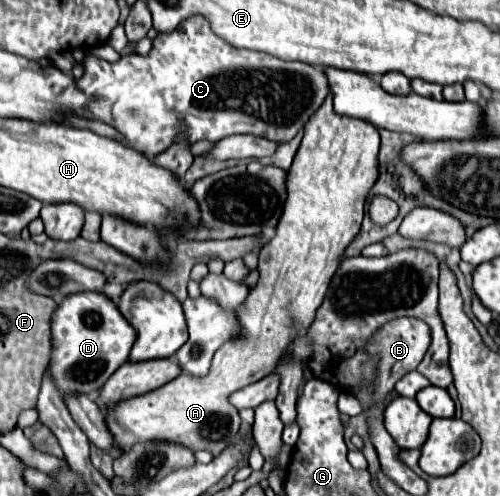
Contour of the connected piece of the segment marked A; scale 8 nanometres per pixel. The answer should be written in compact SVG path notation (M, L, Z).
M329 94L323 106L309 118L305 124L305 136L295 154L293 166L287 176L287 202L283 216L277 224L277 234L269 240L259 252L259 282L249 290L245 302L237 310L237 322L241 324L241 334L225 342L213 356L211 372L205 378L189 378L187 374L177 376L169 384L147 392L137 398L119 402L115 408L107 410L107 426L115 438L115 444L123 450L129 450L135 442L141 440L167 440L189 446L191 450L211 450L215 456L233 442L239 432L239 412L229 402L229 396L235 390L241 390L247 384L253 384L267 374L275 372L277 366L293 356L293 340L309 328L315 318L315 310L321 306L323 296L329 288L329 282L339 268L341 256L349 242L357 236L361 220L365 216L365 200L369 190L379 178L377 168L379 154L379 130L361 118L337 114L333 110L333 96Z

